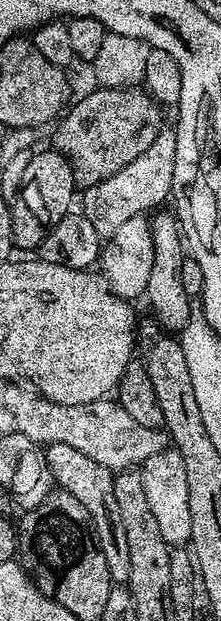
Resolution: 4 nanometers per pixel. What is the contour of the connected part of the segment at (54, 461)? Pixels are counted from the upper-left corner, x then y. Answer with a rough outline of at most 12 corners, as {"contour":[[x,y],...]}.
{"contour":[[62,444],[45,448],[56,487],[79,498],[114,585],[128,585],[131,553],[115,474]]}

